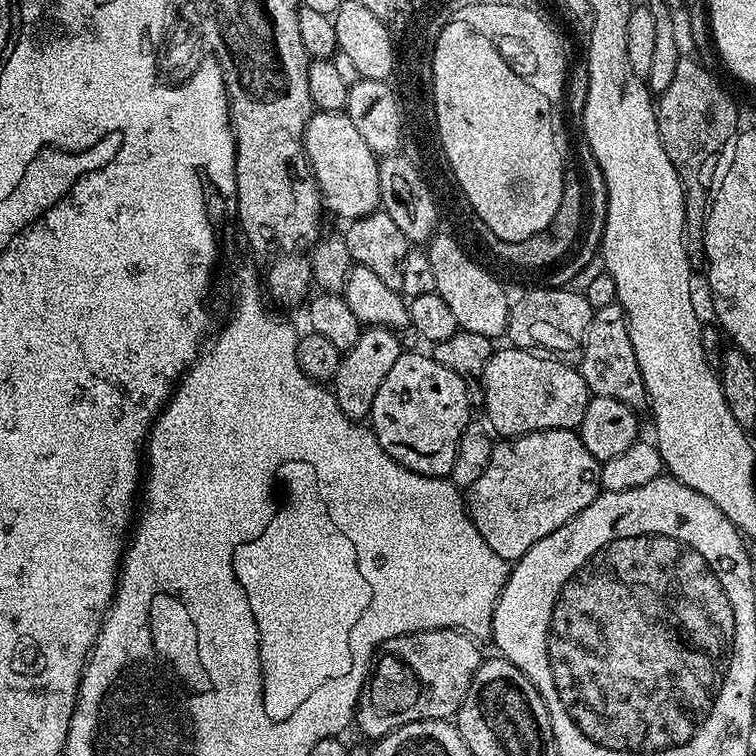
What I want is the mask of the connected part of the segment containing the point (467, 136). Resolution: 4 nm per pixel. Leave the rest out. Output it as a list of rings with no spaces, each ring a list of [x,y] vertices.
[[[452,21],[441,30],[437,39],[436,48],[433,51],[432,82],[436,88],[436,101],[438,102],[438,127],[444,128],[444,144],[448,156],[452,156],[454,174],[459,174],[462,181],[461,189],[467,190],[470,200],[468,206],[473,209],[478,218],[482,220],[498,236],[506,242],[522,242],[550,226],[550,218],[558,214],[558,206],[562,202],[562,190],[564,189],[564,170],[566,156],[556,156],[556,144],[552,144],[552,128],[548,128],[548,104],[532,92],[532,87],[513,75],[506,63],[502,62],[502,55],[491,44],[485,43],[474,32],[470,32],[463,22]]]

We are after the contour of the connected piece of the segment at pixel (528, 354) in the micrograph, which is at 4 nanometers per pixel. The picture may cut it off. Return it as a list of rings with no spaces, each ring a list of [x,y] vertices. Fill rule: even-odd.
[[[497,347],[486,362],[482,381],[484,412],[492,423],[491,431],[500,438],[515,438],[547,428],[579,429],[590,399],[579,371],[560,358],[549,358],[527,348],[503,347]]]

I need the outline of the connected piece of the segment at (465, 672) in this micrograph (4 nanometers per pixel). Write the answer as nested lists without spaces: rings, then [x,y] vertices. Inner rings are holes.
[[[452,628],[411,632],[409,636],[399,636],[381,644],[374,653],[364,689],[360,691],[355,727],[360,727],[371,738],[379,738],[410,722],[451,721],[482,663],[480,648],[472,637]]]

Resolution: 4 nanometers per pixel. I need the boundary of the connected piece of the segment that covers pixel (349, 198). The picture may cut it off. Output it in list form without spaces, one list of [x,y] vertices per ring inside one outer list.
[[[313,111],[308,125],[304,127],[302,152],[312,166],[316,182],[320,185],[320,199],[329,213],[341,216],[344,222],[351,222],[380,208],[380,160],[377,153],[366,146],[362,134],[358,134],[347,114]]]

